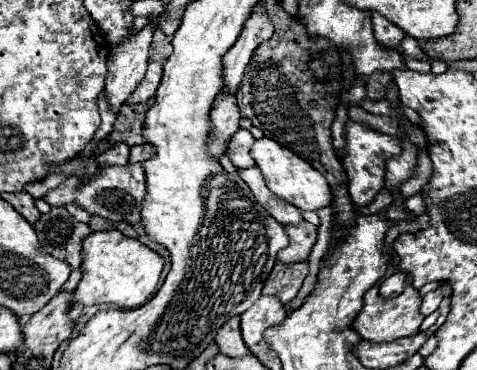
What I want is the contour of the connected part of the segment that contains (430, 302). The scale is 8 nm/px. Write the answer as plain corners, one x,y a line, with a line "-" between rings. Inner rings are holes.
439,288
433,290
433,292
429,292
429,294
425,294
425,296
423,296
423,302
421,302
421,314
427,316
427,314
431,314
433,310
437,310
441,298
443,298
443,294
441,294

